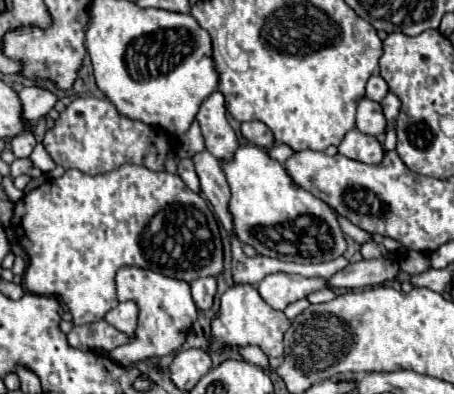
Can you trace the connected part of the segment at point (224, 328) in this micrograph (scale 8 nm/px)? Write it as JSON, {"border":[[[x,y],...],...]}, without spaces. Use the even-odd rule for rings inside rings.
{"border":[[[244,284],[244,286],[230,286],[222,294],[220,310],[216,318],[212,320],[212,342],[218,342],[220,346],[236,348],[236,346],[258,346],[268,358],[282,356],[284,344],[284,332],[290,328],[290,320],[284,316],[284,312],[270,308],[258,294],[256,286]]]}

